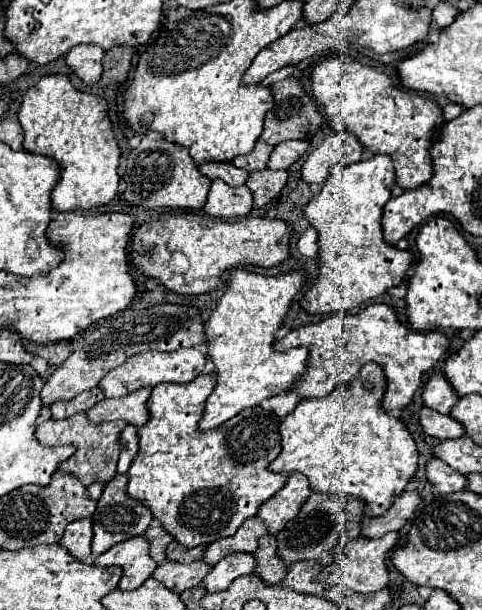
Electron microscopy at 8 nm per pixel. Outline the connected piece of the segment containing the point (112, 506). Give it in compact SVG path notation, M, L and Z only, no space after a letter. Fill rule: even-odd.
M116 475L116 479L112 479L106 487L102 487L102 483L98 483L94 487L88 487L88 495L92 499L100 497L98 499L98 507L96 507L94 515L92 515L92 531L94 531L94 537L92 537L92 557L102 555L114 543L120 543L120 541L136 537L136 535L144 535L144 531L148 529L148 525L152 521L150 511L144 505L140 505L138 501L128 497L126 483L128 483L126 475Z

